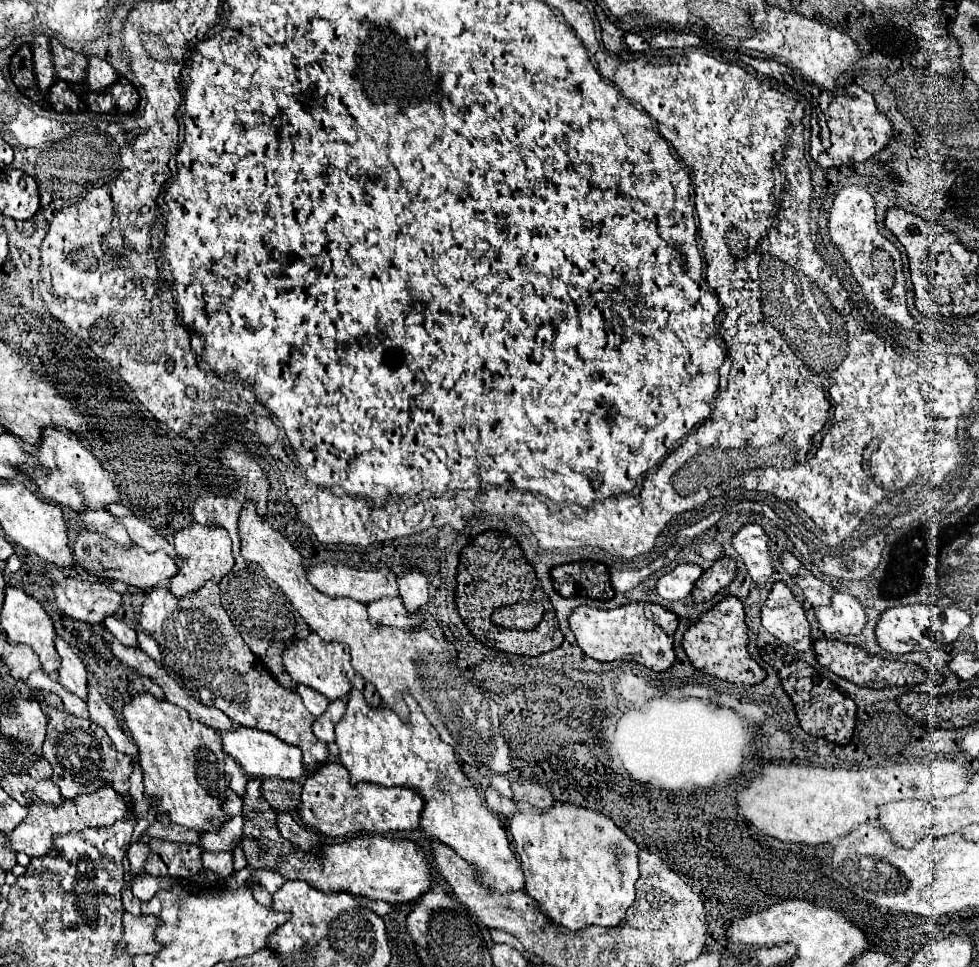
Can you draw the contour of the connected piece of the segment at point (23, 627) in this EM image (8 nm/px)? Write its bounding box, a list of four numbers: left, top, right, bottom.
[1,587,59,675]

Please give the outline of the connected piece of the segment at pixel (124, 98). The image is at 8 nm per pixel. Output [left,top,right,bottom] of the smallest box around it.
[111,77,139,113]

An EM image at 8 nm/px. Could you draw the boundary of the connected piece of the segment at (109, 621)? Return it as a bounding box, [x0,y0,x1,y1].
[103,615,137,647]

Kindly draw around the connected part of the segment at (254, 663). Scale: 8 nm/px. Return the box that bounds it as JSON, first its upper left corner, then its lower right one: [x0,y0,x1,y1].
[141,583,329,767]

